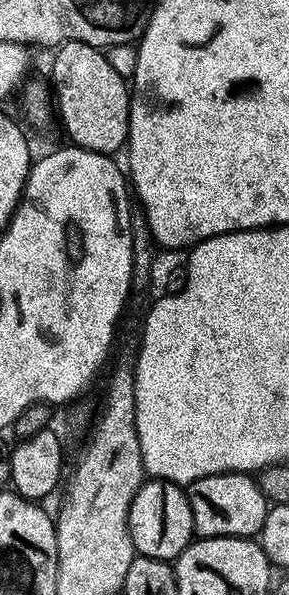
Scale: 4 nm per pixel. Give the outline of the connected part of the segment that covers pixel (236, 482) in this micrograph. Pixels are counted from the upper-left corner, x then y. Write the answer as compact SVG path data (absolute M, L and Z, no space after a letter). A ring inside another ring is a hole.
M221 472L205 476L185 485L188 506L192 506L192 522L199 537L244 536L257 537L264 526L268 502L260 490L257 479L244 472Z

